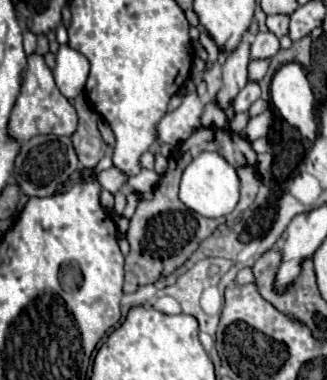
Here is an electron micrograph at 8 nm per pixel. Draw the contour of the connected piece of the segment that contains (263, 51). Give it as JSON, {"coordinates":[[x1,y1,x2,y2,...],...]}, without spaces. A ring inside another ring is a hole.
{"coordinates":[[258,33,254,41,250,43,250,57,252,61,256,59,272,59,280,51,278,39,272,33]]}

